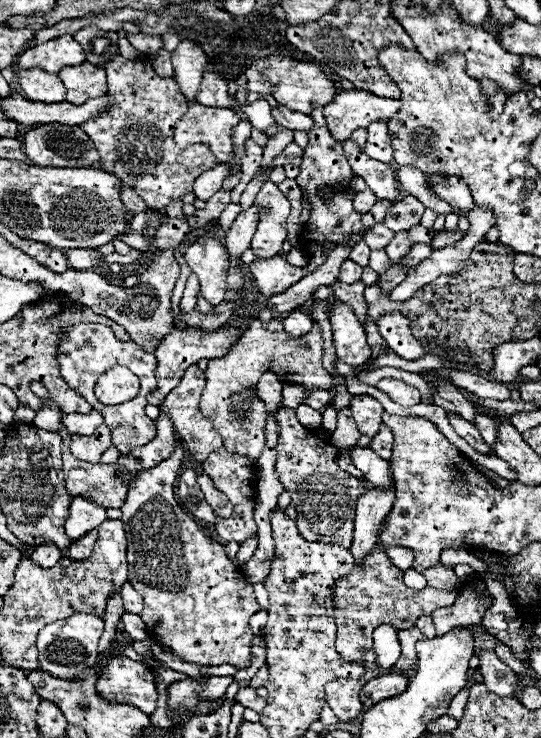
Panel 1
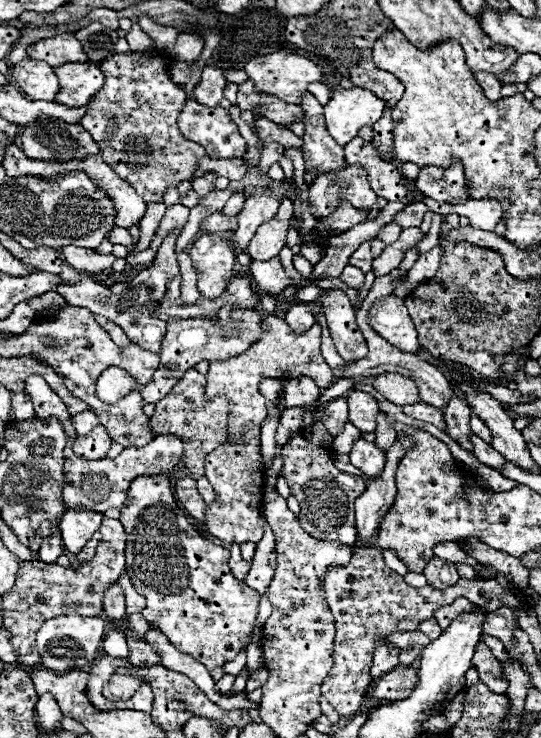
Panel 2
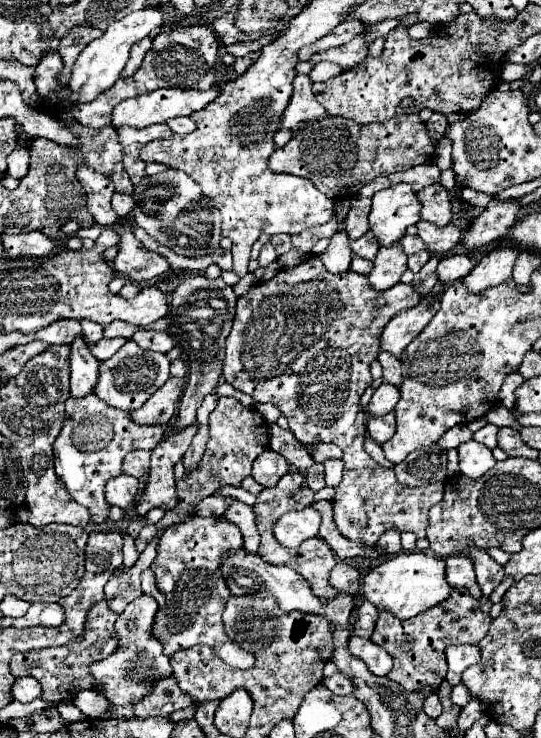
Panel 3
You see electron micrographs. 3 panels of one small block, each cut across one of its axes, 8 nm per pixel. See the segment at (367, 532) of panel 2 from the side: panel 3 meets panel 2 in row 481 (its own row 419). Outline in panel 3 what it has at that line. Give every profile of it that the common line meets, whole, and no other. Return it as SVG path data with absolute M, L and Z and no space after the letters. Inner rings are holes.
M388 412L382 418L370 418L368 420L368 434L378 444L384 444L386 440L390 440L394 436L394 432L396 432L396 420L394 420L392 412Z

